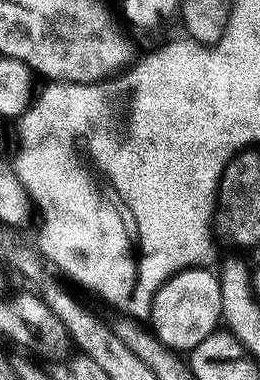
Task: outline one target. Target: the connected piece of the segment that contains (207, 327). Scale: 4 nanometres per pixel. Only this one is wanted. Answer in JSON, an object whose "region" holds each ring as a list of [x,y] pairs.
{"region":[[[210,267],[187,268],[176,272],[157,290],[151,303],[149,328],[156,339],[179,354],[190,353],[221,324],[218,278]]]}

